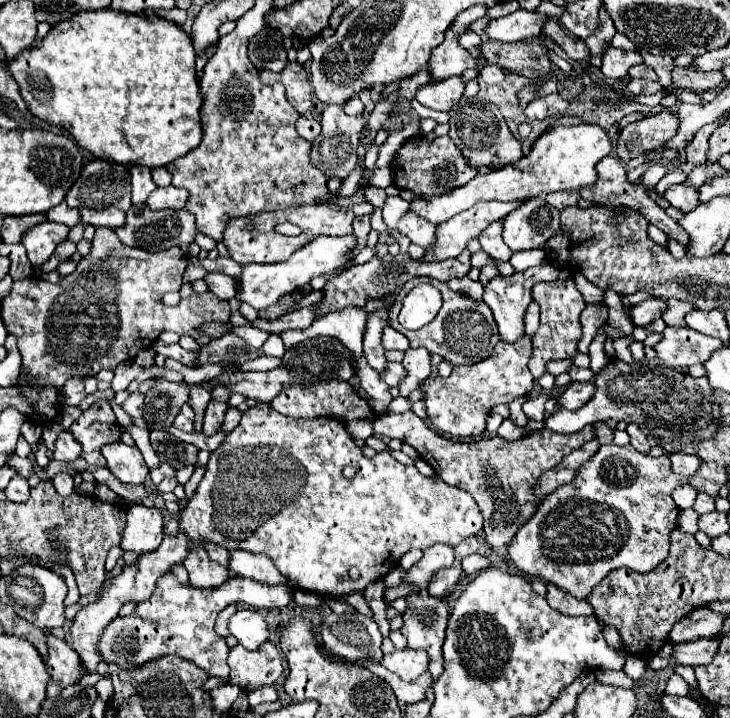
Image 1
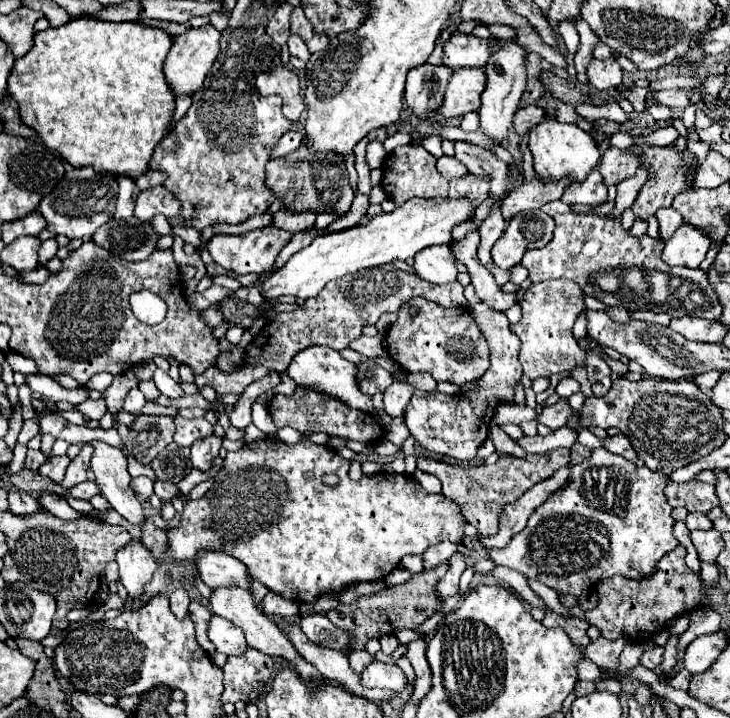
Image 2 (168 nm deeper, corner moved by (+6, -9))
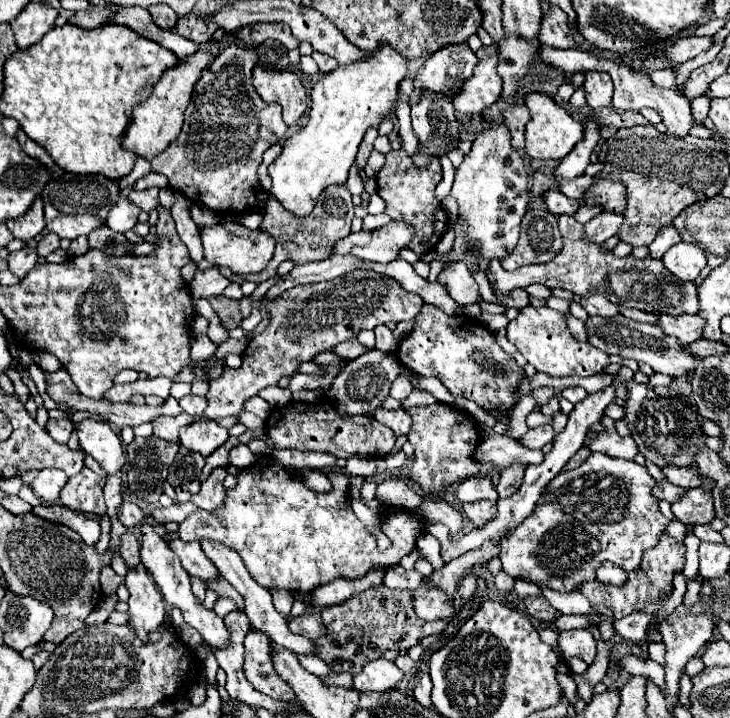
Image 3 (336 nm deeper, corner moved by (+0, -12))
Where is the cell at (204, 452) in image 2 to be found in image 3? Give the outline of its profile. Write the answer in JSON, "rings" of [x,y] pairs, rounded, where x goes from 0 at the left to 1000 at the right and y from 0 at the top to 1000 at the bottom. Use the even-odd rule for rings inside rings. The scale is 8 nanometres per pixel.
{"rings":[[[311,649],[295,652],[286,660],[286,666],[275,674],[275,682],[267,691],[262,691],[262,699],[270,708],[286,710],[286,713],[292,713],[297,705],[303,705],[308,696],[308,680],[305,680],[308,663],[311,663]]]}

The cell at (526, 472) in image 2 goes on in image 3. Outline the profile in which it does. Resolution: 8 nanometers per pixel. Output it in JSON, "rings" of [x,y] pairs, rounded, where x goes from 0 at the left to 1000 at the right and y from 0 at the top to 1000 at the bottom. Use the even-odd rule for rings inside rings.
{"rings":[[[673,696],[640,699],[634,702],[634,713],[651,730],[651,735],[659,735],[681,719],[681,699],[673,699]]]}

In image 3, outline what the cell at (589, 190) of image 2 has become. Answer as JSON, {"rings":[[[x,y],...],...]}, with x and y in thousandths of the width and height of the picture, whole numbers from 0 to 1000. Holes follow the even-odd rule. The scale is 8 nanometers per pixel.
{"rings":[[[796,245],[790,251],[782,251],[779,256],[768,256],[768,267],[790,281],[801,281],[801,267],[810,262],[810,253],[810,245]]]}

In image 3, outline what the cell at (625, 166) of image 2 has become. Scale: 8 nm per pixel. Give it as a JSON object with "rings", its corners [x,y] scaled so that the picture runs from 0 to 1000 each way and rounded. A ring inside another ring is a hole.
{"rings":[[[821,248],[801,270],[804,284],[826,284],[832,295],[851,298],[856,292],[856,256],[848,251]]]}

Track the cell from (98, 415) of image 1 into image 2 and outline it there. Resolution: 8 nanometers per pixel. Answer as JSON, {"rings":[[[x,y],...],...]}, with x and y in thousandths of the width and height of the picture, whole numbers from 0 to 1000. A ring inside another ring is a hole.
{"rings":[[[116,620],[111,625],[111,631],[95,645],[92,650],[92,659],[89,659],[89,667],[84,670],[86,681],[97,681],[114,670],[127,670],[130,662],[125,659],[125,650],[122,650],[122,639],[125,639],[125,631],[127,631],[127,623],[125,620]]]}

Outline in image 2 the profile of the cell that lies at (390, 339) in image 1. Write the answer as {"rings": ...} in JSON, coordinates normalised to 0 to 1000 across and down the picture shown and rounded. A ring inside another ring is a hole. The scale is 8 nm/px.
{"rings":[[[495,467],[492,472],[481,475],[478,486],[489,489],[489,492],[495,492],[495,494],[500,494],[500,497],[525,497],[525,494],[530,494],[525,467],[514,467],[514,469]]]}

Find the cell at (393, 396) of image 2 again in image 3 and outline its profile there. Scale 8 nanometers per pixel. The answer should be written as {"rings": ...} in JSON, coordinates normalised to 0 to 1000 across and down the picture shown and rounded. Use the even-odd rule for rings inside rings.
{"rings":[[[518,567],[511,579],[525,588],[527,593],[533,593],[541,607],[549,607],[549,604],[558,604],[560,602],[560,593],[563,593],[563,579],[555,568],[544,568],[544,571],[529,571],[525,567]]]}

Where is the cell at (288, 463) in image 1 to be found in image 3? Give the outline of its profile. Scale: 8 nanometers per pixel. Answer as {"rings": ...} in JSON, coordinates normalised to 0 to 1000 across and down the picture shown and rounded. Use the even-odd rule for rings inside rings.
{"rings":[[[371,635],[355,638],[355,646],[327,655],[325,677],[311,682],[308,699],[295,713],[264,713],[245,733],[242,744],[253,755],[303,755],[327,769],[341,799],[360,819],[410,825],[418,830],[459,805],[486,808],[514,791],[538,791],[552,774],[571,763],[571,752],[585,741],[588,727],[568,713],[525,705],[516,733],[536,752],[536,760],[533,766],[519,769],[514,747],[481,708],[478,663],[459,657],[451,657],[448,663],[456,671],[456,682],[429,685],[385,643]]]}

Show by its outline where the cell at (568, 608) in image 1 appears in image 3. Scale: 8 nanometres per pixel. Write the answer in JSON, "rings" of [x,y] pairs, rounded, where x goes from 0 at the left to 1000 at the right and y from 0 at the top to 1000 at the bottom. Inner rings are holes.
{"rings":[[[807,877],[766,880],[766,903],[777,919],[790,914],[790,916],[801,919],[804,925],[810,925],[818,911],[818,894],[812,891]]]}

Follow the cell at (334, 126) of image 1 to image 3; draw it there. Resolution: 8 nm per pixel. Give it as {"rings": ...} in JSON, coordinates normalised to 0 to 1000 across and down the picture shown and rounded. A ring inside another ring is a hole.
{"rings":[[[473,256],[451,259],[437,270],[437,279],[429,290],[429,295],[418,304],[410,304],[390,292],[382,279],[368,267],[366,287],[363,287],[363,304],[358,312],[358,320],[368,323],[371,329],[379,329],[379,345],[374,354],[374,362],[366,370],[366,387],[379,379],[379,370],[388,362],[401,362],[404,368],[418,368],[418,365],[434,365],[442,359],[451,359],[451,345],[464,331],[473,331],[481,323],[481,306],[484,306],[484,284],[481,284],[481,270]]]}

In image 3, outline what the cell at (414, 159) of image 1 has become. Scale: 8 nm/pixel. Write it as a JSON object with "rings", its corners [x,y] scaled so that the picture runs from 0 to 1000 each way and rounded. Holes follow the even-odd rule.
{"rings":[[[536,209],[530,214],[530,226],[516,242],[516,270],[530,281],[530,298],[541,306],[555,306],[571,318],[571,331],[566,331],[566,340],[560,345],[568,354],[582,354],[596,345],[596,340],[604,334],[604,329],[612,323],[615,301],[607,292],[604,281],[596,273],[596,262],[604,253],[604,226],[599,217],[590,220],[590,226],[582,234],[571,234],[558,217],[555,209]]]}

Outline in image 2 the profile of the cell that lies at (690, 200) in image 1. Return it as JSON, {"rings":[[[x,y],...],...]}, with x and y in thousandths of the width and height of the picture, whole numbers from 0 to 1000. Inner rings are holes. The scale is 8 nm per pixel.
{"rings":[[[916,288],[916,291],[903,291],[903,294],[897,297],[897,302],[900,302],[900,308],[903,308],[903,333],[905,333],[905,336],[914,336],[914,333],[925,325],[925,319],[927,319],[930,313],[936,313],[936,302],[933,302],[922,288]]]}

